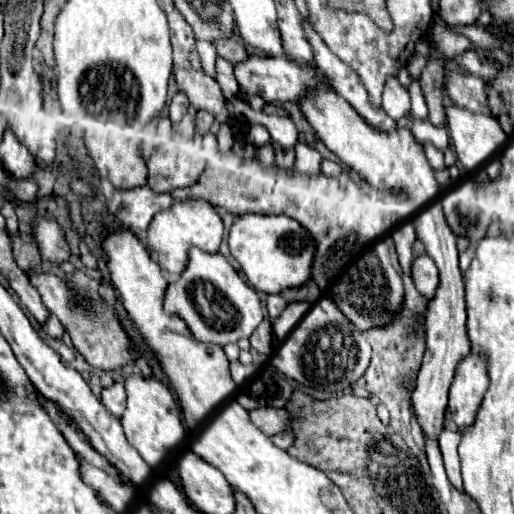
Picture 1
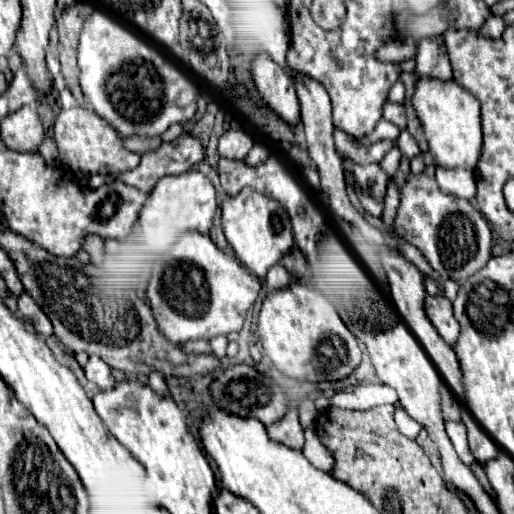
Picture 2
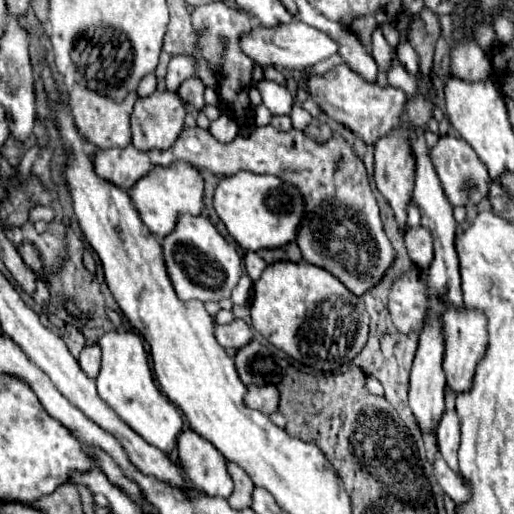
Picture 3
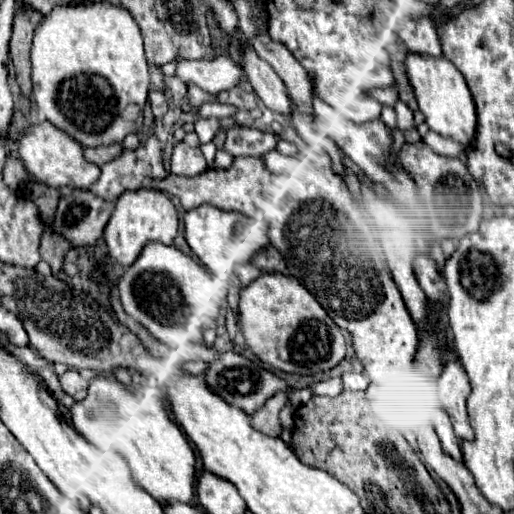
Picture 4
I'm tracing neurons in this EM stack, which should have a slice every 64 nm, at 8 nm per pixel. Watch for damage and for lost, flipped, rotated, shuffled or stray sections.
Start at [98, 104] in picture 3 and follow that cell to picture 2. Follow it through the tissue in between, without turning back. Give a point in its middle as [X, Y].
[87, 145]

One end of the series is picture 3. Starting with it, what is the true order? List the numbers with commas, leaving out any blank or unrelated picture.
3, 1, 4, 2

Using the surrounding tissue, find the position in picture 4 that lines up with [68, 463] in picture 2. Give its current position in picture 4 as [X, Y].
[46, 472]

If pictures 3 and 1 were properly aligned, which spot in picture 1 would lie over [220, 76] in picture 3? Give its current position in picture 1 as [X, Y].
[224, 109]

